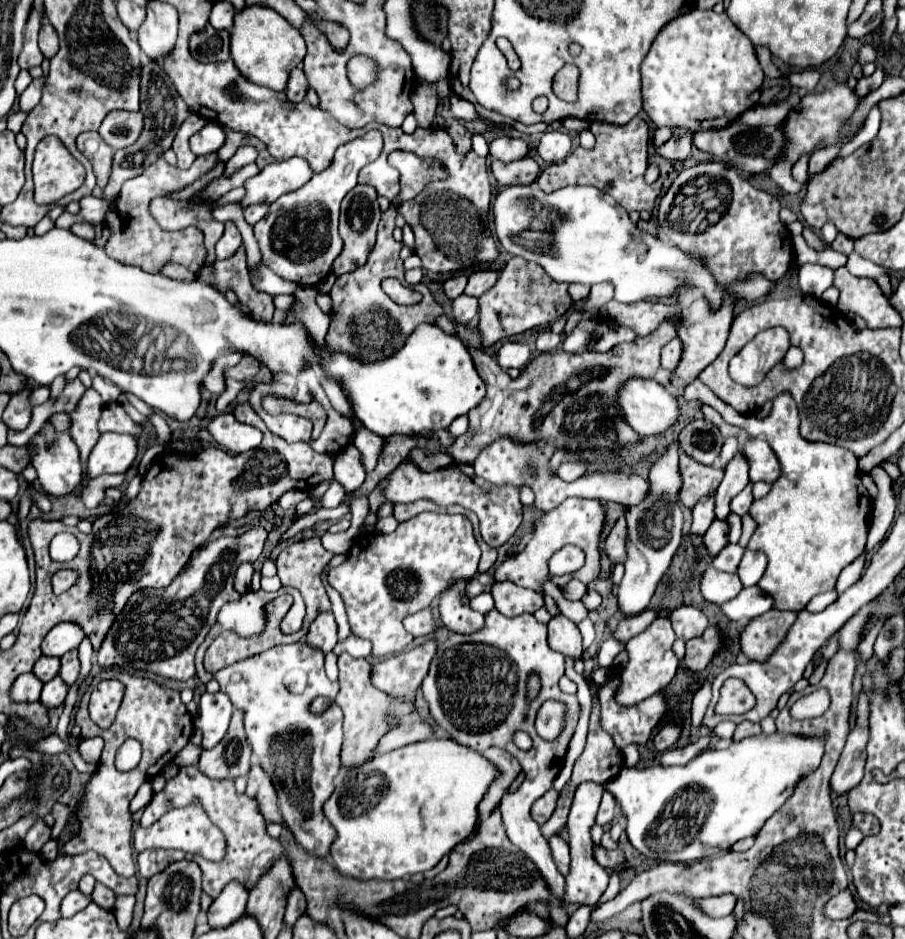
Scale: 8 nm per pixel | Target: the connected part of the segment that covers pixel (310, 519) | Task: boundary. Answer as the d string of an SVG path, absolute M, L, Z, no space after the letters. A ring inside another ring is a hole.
M313 512L313 514L305 514L305 516L301 516L301 518L299 518L299 520L297 520L297 522L287 530L287 532L283 532L283 534L281 534L279 544L281 544L281 542L285 542L285 540L289 540L289 538L293 538L293 536L295 536L295 534L299 534L301 530L311 528L315 522L317 522L317 520L315 520L315 512Z

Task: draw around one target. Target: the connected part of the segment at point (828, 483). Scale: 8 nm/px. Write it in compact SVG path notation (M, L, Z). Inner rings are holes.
M699 380L685 386L683 398L703 400L713 406L725 422L745 428L755 438L767 440L781 462L779 480L773 482L771 492L755 500L749 510L759 526L747 544L747 550L761 550L769 558L759 588L773 596L773 608L799 612L813 596L833 590L841 570L865 550L869 534L871 498L861 494L857 456L833 444L801 438L797 404L789 392L777 394L769 416L761 420L737 418L737 412L715 398Z

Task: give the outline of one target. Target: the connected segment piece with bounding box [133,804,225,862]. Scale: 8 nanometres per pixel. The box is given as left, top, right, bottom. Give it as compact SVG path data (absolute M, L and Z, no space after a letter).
M187 804L185 808L175 808L165 814L151 828L137 828L133 834L133 848L137 852L143 852L147 848L177 848L215 862L225 856L225 836L221 836L221 830L213 826L209 816L205 816L201 804Z

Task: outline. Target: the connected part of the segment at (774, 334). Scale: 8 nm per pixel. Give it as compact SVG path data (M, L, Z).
M769 328L759 332L729 362L731 380L743 384L745 388L761 384L767 372L783 360L789 346L789 334L785 328Z

